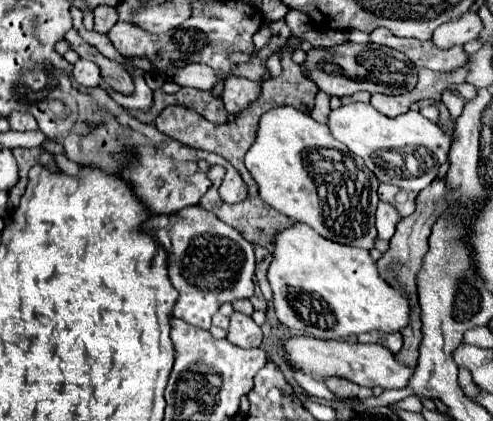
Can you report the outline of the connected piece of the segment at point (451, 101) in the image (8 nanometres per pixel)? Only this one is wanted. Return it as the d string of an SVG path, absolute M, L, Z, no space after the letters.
M444 90L442 93L443 103L446 106L455 108L455 111L449 111L451 119L456 122L456 119L460 116L465 105L465 99L461 95L457 95L453 90Z

